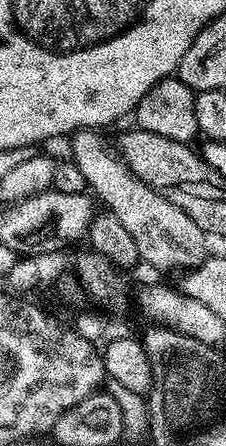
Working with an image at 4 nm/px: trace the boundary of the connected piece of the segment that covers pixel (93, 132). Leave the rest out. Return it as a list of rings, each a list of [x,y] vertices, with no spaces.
[[[93,128],[79,129],[70,137],[71,152],[69,152],[69,156],[74,160],[77,170],[81,170],[81,174],[85,174],[88,189],[94,193],[97,200],[97,195],[99,195],[99,200],[103,203],[100,205],[112,212],[125,225],[125,230],[129,230],[133,242],[137,242],[140,261],[144,265],[152,264],[155,268],[179,268],[178,270],[190,270],[196,265],[202,264],[209,255],[208,233],[203,232],[201,226],[197,226],[197,222],[193,222],[193,218],[189,218],[189,214],[185,214],[185,210],[173,206],[173,202],[169,202],[169,198],[157,194],[157,190],[150,188],[145,182],[141,182],[141,178],[137,178],[133,174],[133,170],[129,170],[122,155],[115,148],[113,150],[107,145],[107,140],[103,135],[102,131]]]

